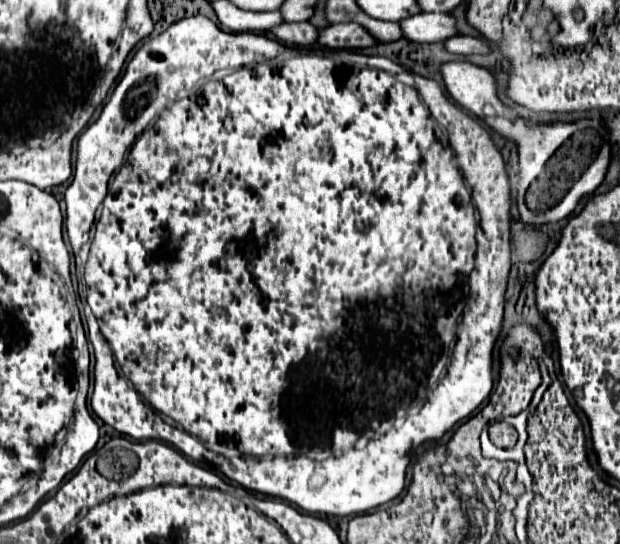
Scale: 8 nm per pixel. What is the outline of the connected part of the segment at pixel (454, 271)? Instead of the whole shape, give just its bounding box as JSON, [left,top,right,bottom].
[66,16,510,516]

